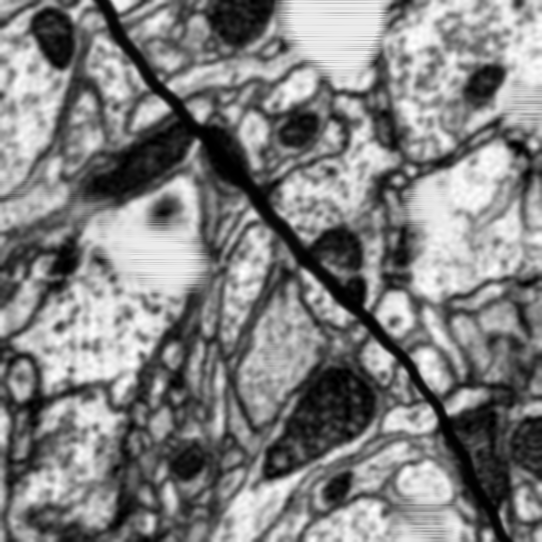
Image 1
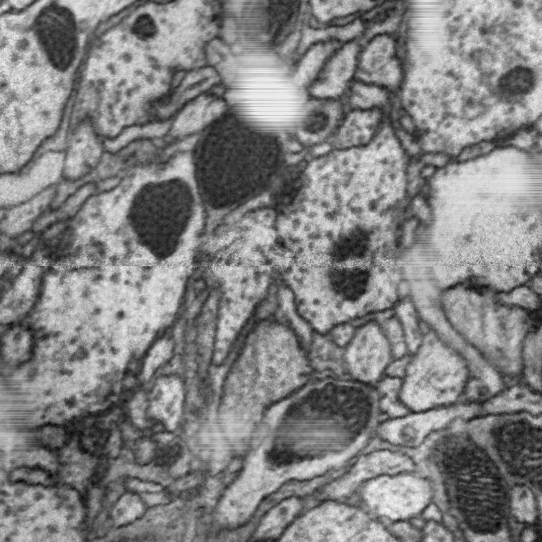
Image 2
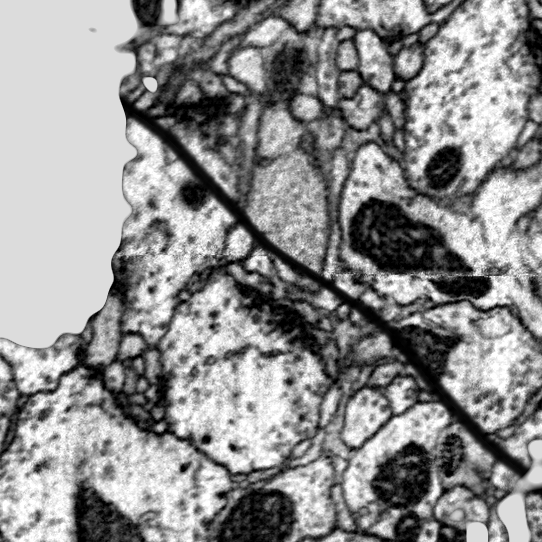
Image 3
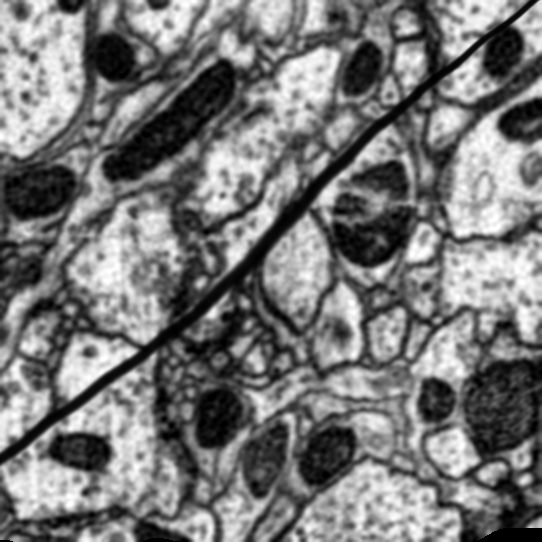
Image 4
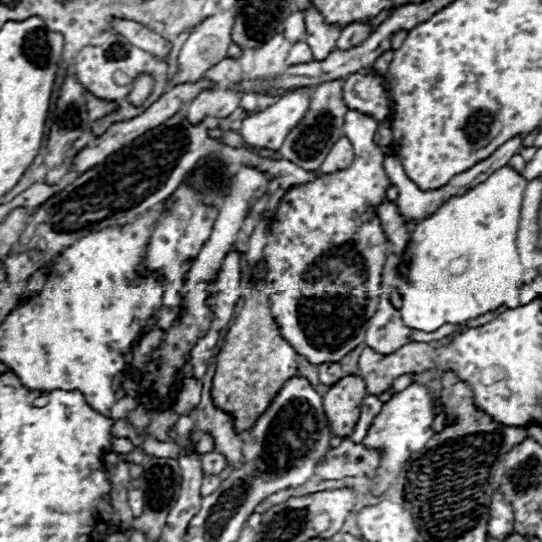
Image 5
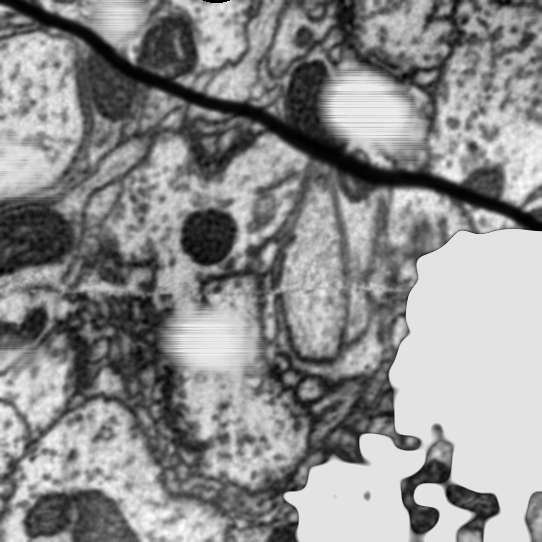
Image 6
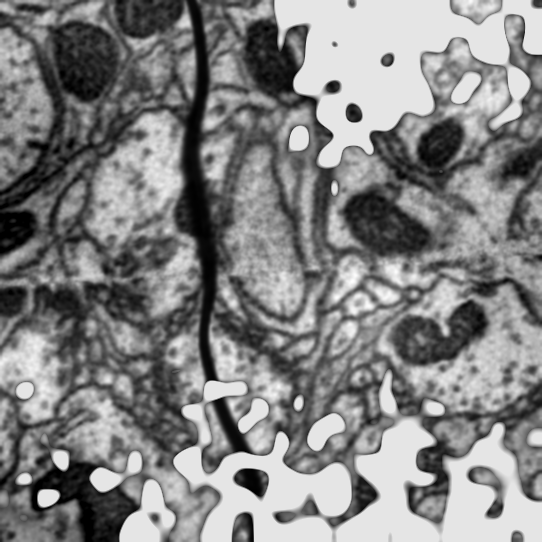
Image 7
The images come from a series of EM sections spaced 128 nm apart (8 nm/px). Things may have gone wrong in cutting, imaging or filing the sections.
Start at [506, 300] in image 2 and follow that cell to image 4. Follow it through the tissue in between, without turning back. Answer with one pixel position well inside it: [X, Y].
[419, 285]

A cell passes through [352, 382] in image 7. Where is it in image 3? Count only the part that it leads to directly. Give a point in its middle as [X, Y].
[385, 374]

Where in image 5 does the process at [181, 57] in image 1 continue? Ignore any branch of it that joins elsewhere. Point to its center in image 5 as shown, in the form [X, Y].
[144, 38]

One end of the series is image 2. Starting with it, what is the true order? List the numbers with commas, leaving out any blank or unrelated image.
2, 1, 5, 4, 6, 7, 3

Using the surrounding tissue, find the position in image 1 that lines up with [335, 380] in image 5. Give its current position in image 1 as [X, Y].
[369, 345]

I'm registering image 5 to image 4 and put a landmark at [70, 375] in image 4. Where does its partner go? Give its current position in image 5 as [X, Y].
[6, 419]

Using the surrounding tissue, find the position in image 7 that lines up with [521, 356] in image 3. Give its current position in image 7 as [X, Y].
[520, 336]

